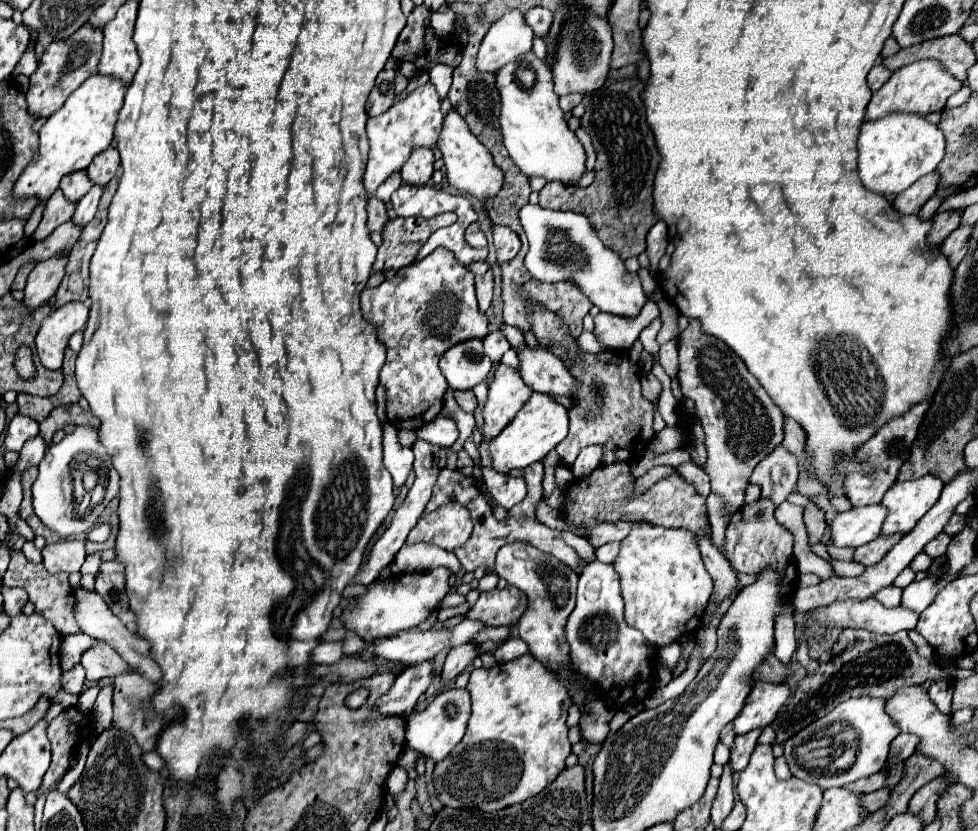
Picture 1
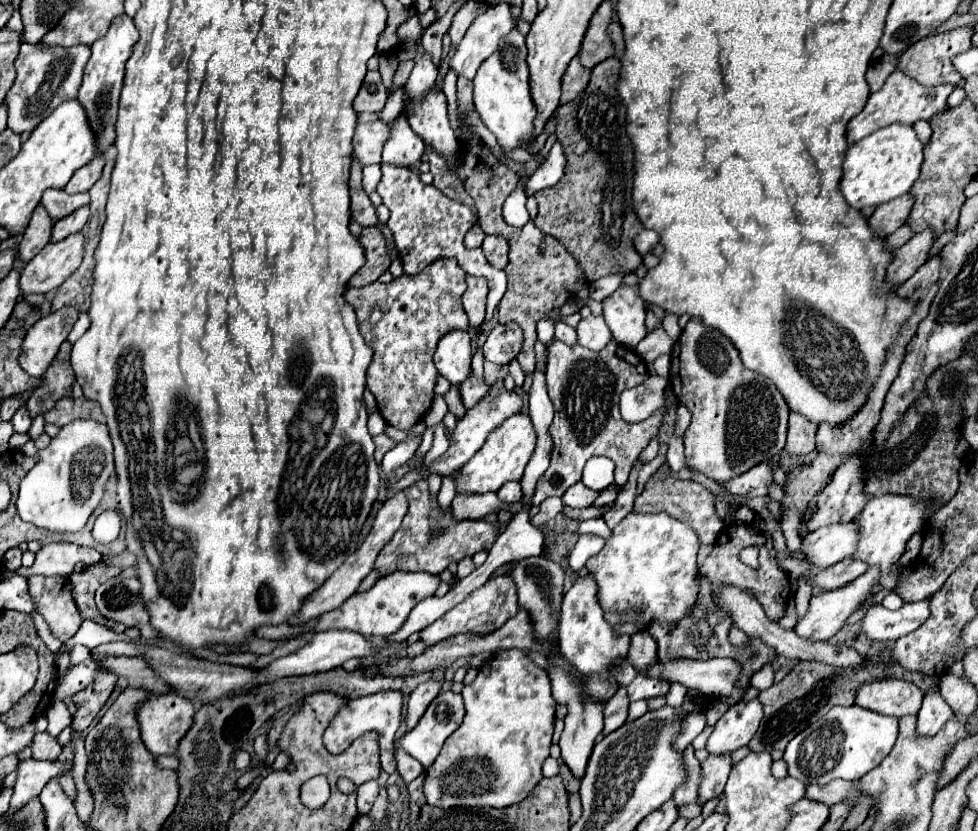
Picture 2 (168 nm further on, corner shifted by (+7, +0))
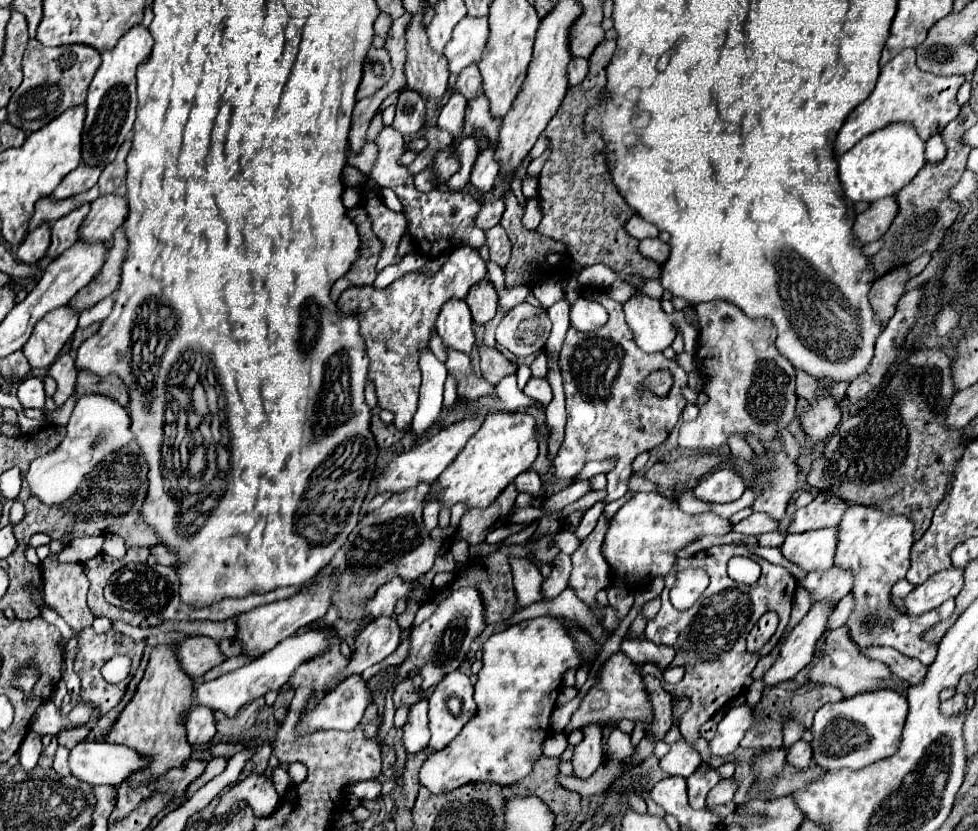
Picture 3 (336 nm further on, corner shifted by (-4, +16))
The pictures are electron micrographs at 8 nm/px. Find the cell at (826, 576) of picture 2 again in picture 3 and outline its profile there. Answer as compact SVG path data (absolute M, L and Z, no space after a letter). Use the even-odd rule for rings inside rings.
M831 566L827 572L809 572L805 582L801 584L813 596L813 600L831 600L837 604L845 594L853 588L853 576L847 568Z

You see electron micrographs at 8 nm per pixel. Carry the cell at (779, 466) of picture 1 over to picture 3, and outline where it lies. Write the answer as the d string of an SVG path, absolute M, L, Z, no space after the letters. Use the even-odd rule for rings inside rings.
M725 466L723 470L711 474L707 480L699 482L695 488L695 496L703 502L735 502L747 490L747 482L739 474L735 466Z

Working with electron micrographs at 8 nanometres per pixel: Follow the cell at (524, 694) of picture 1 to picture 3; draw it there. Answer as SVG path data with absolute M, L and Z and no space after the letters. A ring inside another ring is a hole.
M553 616L525 620L509 626L503 632L495 632L489 636L481 650L483 668L479 670L479 680L475 684L475 716L463 726L463 732L459 732L459 736L451 744L447 744L447 748L433 752L419 772L419 782L433 794L451 792L471 782L495 782L501 786L509 786L531 774L533 764L543 756L543 742L553 732L551 712L561 690L563 672L567 668L577 668L581 662L575 652L573 640L567 636L565 626L559 618Z

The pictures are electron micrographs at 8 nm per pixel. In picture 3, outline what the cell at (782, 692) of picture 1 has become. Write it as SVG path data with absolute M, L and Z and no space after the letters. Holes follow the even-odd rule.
M741 704L731 708L717 726L717 734L709 742L713 756L729 756L737 750L745 732L755 724L755 706Z

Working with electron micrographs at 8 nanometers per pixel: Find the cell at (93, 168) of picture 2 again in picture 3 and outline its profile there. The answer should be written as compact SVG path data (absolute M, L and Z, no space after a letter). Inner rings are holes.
M79 164L79 168L75 168L75 172L69 172L69 176L63 178L63 184L59 184L59 188L55 188L55 192L51 196L53 198L69 198L69 196L89 190L91 186L97 184L101 170L103 168L91 168L87 164Z

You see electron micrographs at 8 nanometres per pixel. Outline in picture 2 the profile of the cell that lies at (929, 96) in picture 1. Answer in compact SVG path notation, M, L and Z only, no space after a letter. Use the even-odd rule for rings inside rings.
M894 70L894 72L886 78L884 86L882 86L878 92L870 94L866 108L864 108L858 116L854 116L854 118L848 122L848 130L846 130L848 146L856 144L856 142L862 140L864 136L868 136L868 134L880 130L880 128L884 128L884 126L888 126L888 124L896 124L896 122L898 122L898 124L908 124L908 126L912 126L912 124L918 122L918 120L930 122L936 114L940 114L940 112L944 112L944 110L948 108L946 98L948 98L948 94L952 92L952 88L954 88L954 86L950 86L950 84L940 84L940 86L936 86L936 88L920 86L916 80L908 78L908 76L902 74L900 70Z

